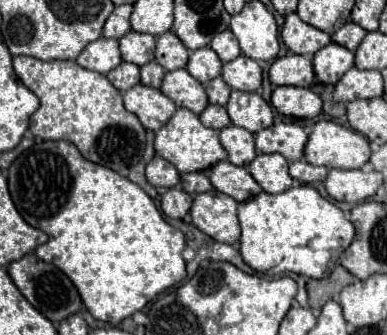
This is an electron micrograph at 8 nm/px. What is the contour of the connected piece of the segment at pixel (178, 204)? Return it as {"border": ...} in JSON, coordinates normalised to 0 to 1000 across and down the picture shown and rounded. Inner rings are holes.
{"border":[[[434,561],[419,579],[413,615],[434,651],[475,651],[496,615],[496,585],[486,585],[470,561]]]}

